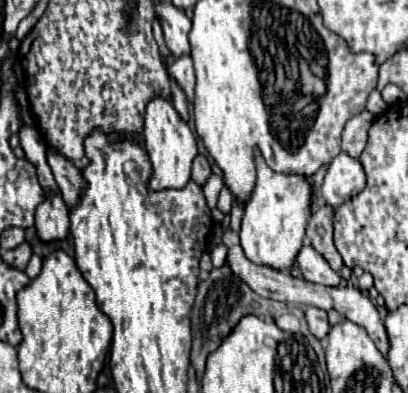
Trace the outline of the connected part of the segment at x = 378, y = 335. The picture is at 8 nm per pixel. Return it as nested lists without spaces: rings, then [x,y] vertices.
[[[234,245],[230,247],[228,251],[228,263],[232,267],[232,271],[244,279],[244,283],[248,283],[252,287],[252,291],[256,291],[260,297],[268,297],[268,299],[276,299],[276,301],[284,301],[284,303],[290,303],[290,305],[298,305],[298,307],[308,307],[308,305],[314,305],[314,307],[320,307],[324,311],[330,311],[330,309],[336,309],[340,315],[352,319],[354,323],[360,323],[370,339],[376,343],[378,351],[386,357],[388,355],[388,349],[390,349],[390,341],[388,341],[388,335],[386,335],[386,329],[384,329],[384,321],[380,319],[378,315],[378,309],[376,305],[368,299],[368,293],[362,293],[358,287],[324,287],[324,285],[316,285],[316,283],[310,283],[306,279],[300,279],[300,277],[292,277],[288,271],[278,271],[278,269],[272,269],[268,265],[256,265],[252,263],[240,245]]]

